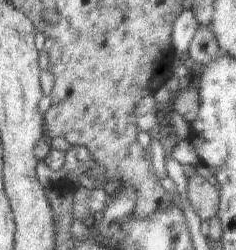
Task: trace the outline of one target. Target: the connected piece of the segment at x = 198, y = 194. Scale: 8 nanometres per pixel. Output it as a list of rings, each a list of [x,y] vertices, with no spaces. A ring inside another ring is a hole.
[[[199,174],[189,177],[187,190],[189,204],[202,221],[216,215],[220,203],[219,190],[208,180]]]

